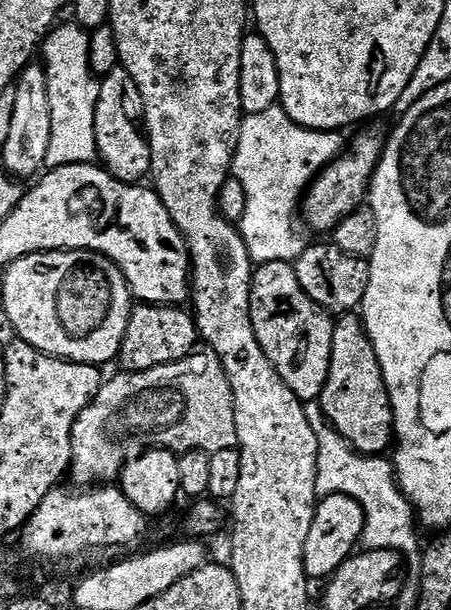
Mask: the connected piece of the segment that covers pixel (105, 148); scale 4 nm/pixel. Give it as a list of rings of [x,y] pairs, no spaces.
[[[113,71],[100,81],[100,98],[96,104],[96,152],[103,168],[107,169],[112,176],[117,177],[119,181],[129,183],[140,183],[147,178],[152,171],[152,152],[148,146],[147,136],[138,126],[132,122],[132,97],[137,96],[136,84],[123,71]]]

